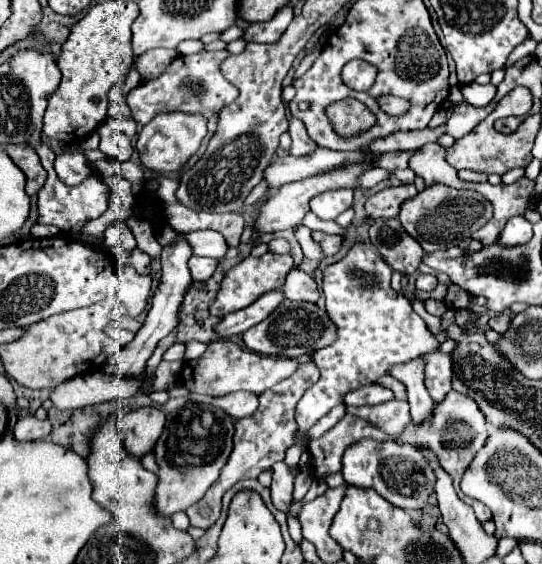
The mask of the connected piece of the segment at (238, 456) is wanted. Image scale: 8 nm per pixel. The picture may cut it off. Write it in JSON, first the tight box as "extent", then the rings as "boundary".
{"extent":[186,361,320,529],"boundary":[[[312,361],[300,365],[300,369],[292,377],[276,383],[272,389],[266,389],[264,393],[258,395],[260,405],[252,415],[248,415],[244,419],[238,419],[234,423],[234,429],[236,429],[236,433],[234,433],[234,449],[232,449],[230,459],[224,465],[218,481],[208,489],[208,493],[196,505],[186,509],[186,515],[190,517],[192,527],[208,529],[210,525],[214,525],[216,519],[220,517],[222,497],[232,485],[236,485],[238,481],[244,481],[244,479],[258,479],[258,475],[262,471],[270,469],[278,461],[284,461],[284,453],[292,445],[296,445],[298,441],[298,423],[294,419],[296,403],[300,401],[302,393],[306,393],[306,389],[318,381],[318,377],[320,377],[318,367]]]}

